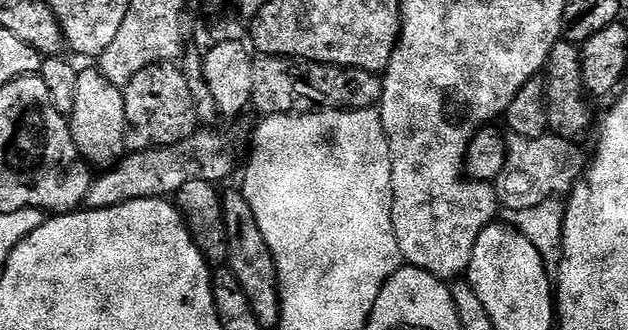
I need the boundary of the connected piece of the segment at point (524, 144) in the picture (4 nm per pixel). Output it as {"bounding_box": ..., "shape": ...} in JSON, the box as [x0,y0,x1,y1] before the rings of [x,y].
{"bounding_box":[494,135,586,214],"shape":[[[515,135],[507,138],[508,154],[506,165],[497,175],[494,188],[496,200],[504,205],[513,214],[518,211],[526,211],[530,207],[538,207],[551,197],[560,197],[571,193],[581,173],[586,168],[586,157],[579,149],[575,140],[545,135],[543,137],[518,137]]]}

